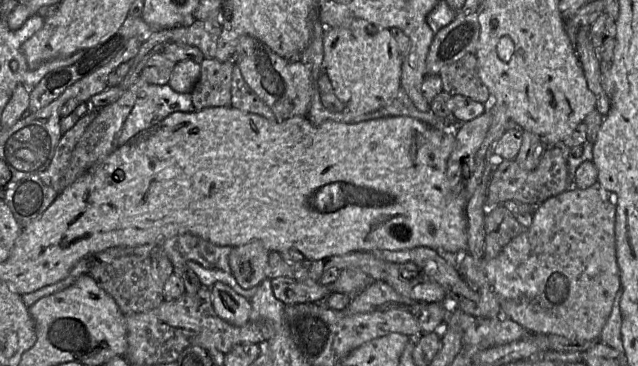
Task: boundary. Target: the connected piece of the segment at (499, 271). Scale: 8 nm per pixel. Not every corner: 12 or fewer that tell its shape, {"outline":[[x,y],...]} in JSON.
{"outline":[[615,194],[537,205],[484,273],[528,332],[598,340],[621,287]]}

